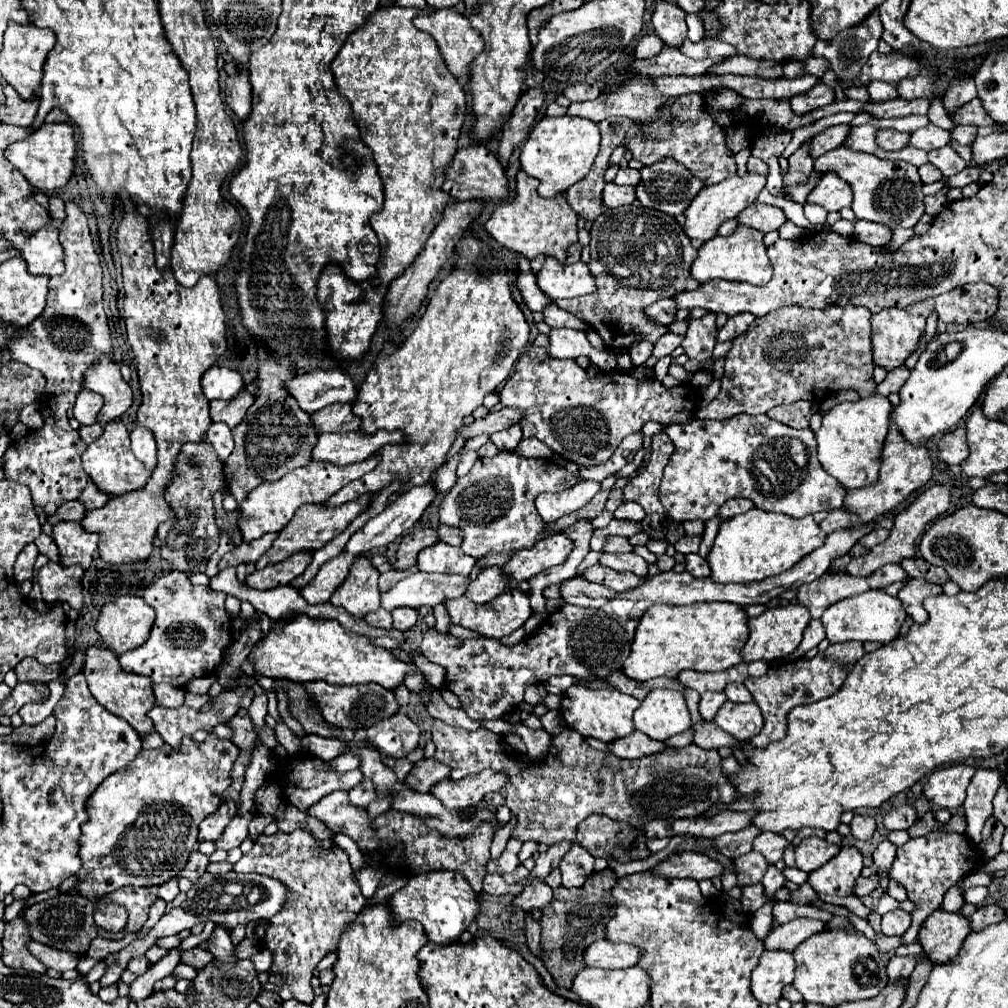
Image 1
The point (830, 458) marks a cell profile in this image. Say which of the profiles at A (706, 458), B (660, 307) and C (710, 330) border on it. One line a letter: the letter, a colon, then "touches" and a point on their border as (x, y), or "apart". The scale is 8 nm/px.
A: touches (824, 468)
B: apart
C: apart

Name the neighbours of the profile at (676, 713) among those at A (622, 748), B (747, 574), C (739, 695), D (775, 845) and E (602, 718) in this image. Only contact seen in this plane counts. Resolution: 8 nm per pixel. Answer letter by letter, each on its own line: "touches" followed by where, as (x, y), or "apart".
A: touches (649, 736)
B: apart
C: apart
D: apart
E: touches (633, 714)

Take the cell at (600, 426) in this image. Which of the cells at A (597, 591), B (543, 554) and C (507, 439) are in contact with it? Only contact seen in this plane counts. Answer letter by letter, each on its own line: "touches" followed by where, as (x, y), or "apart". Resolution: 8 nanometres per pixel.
A: apart
B: apart
C: touches (521, 430)

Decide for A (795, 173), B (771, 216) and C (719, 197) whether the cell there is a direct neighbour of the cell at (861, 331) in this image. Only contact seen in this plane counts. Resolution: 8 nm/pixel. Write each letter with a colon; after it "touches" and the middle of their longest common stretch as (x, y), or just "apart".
A: apart
B: apart
C: apart

